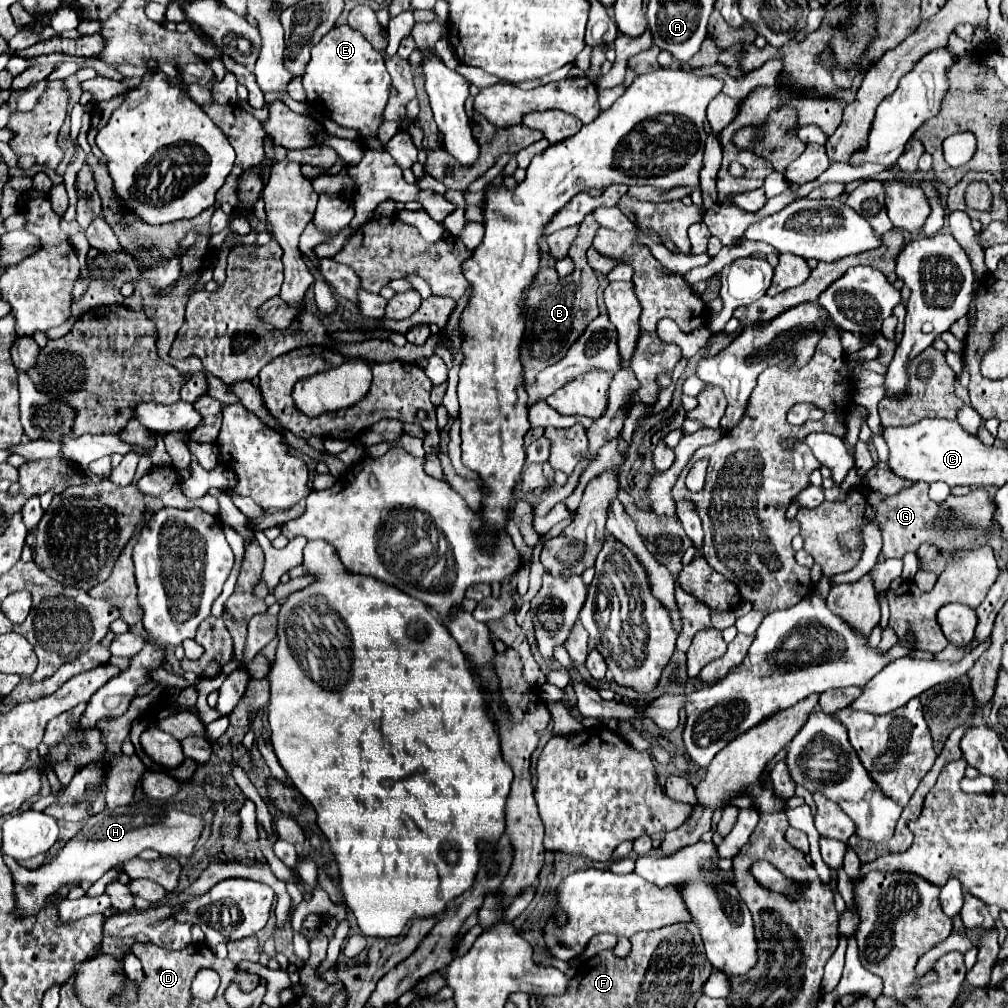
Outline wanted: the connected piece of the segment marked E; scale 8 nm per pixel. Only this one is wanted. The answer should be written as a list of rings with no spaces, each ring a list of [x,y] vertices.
[[[336,25],[330,29],[322,43],[312,49],[312,59],[302,77],[308,103],[320,113],[334,119],[338,125],[358,131],[362,143],[370,149],[384,151],[384,143],[378,139],[378,129],[384,121],[382,113],[390,97],[392,79],[386,71],[382,53],[376,53],[372,45],[352,27]]]

